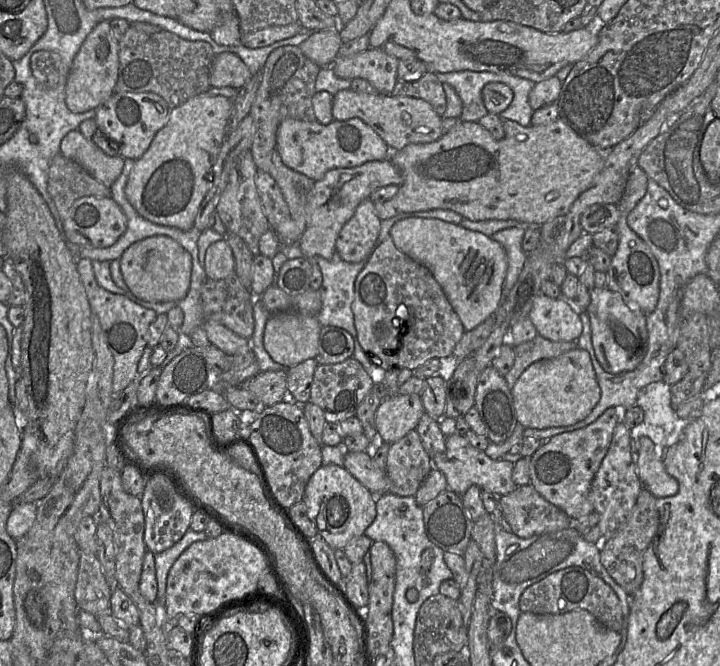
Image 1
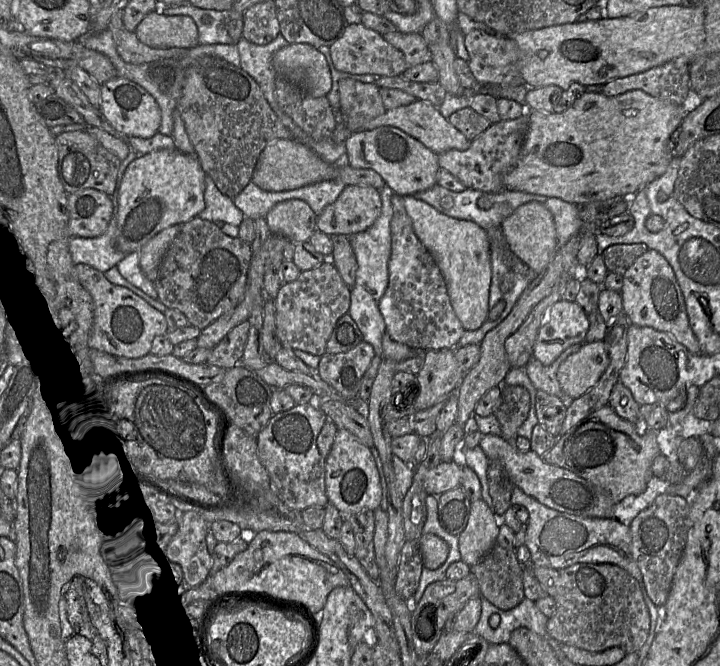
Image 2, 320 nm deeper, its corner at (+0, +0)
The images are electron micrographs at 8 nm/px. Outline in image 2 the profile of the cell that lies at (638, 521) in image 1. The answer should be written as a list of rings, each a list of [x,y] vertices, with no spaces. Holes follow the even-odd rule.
[[[660,494],[629,525],[632,555],[637,562],[649,598],[657,606],[667,602],[676,568],[686,546],[690,528],[690,498]]]

